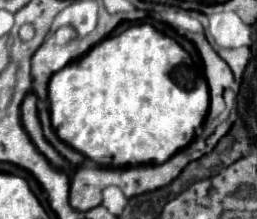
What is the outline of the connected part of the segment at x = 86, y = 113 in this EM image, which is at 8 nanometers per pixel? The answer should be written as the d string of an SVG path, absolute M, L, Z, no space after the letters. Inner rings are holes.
M150 24L124 30L118 36L98 42L82 58L58 70L48 84L50 120L58 138L86 158L112 168L164 164L180 148L186 148L208 112L208 84L202 68L172 38L158 34Z

